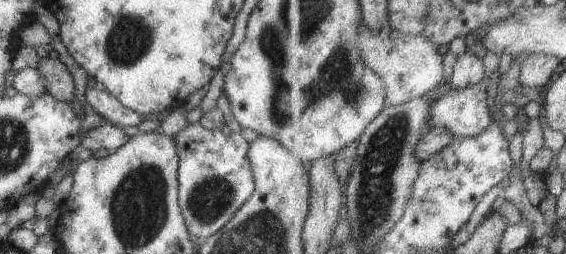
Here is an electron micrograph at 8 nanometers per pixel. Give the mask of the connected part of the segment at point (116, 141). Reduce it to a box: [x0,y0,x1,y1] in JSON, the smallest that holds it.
[79,123,129,153]

